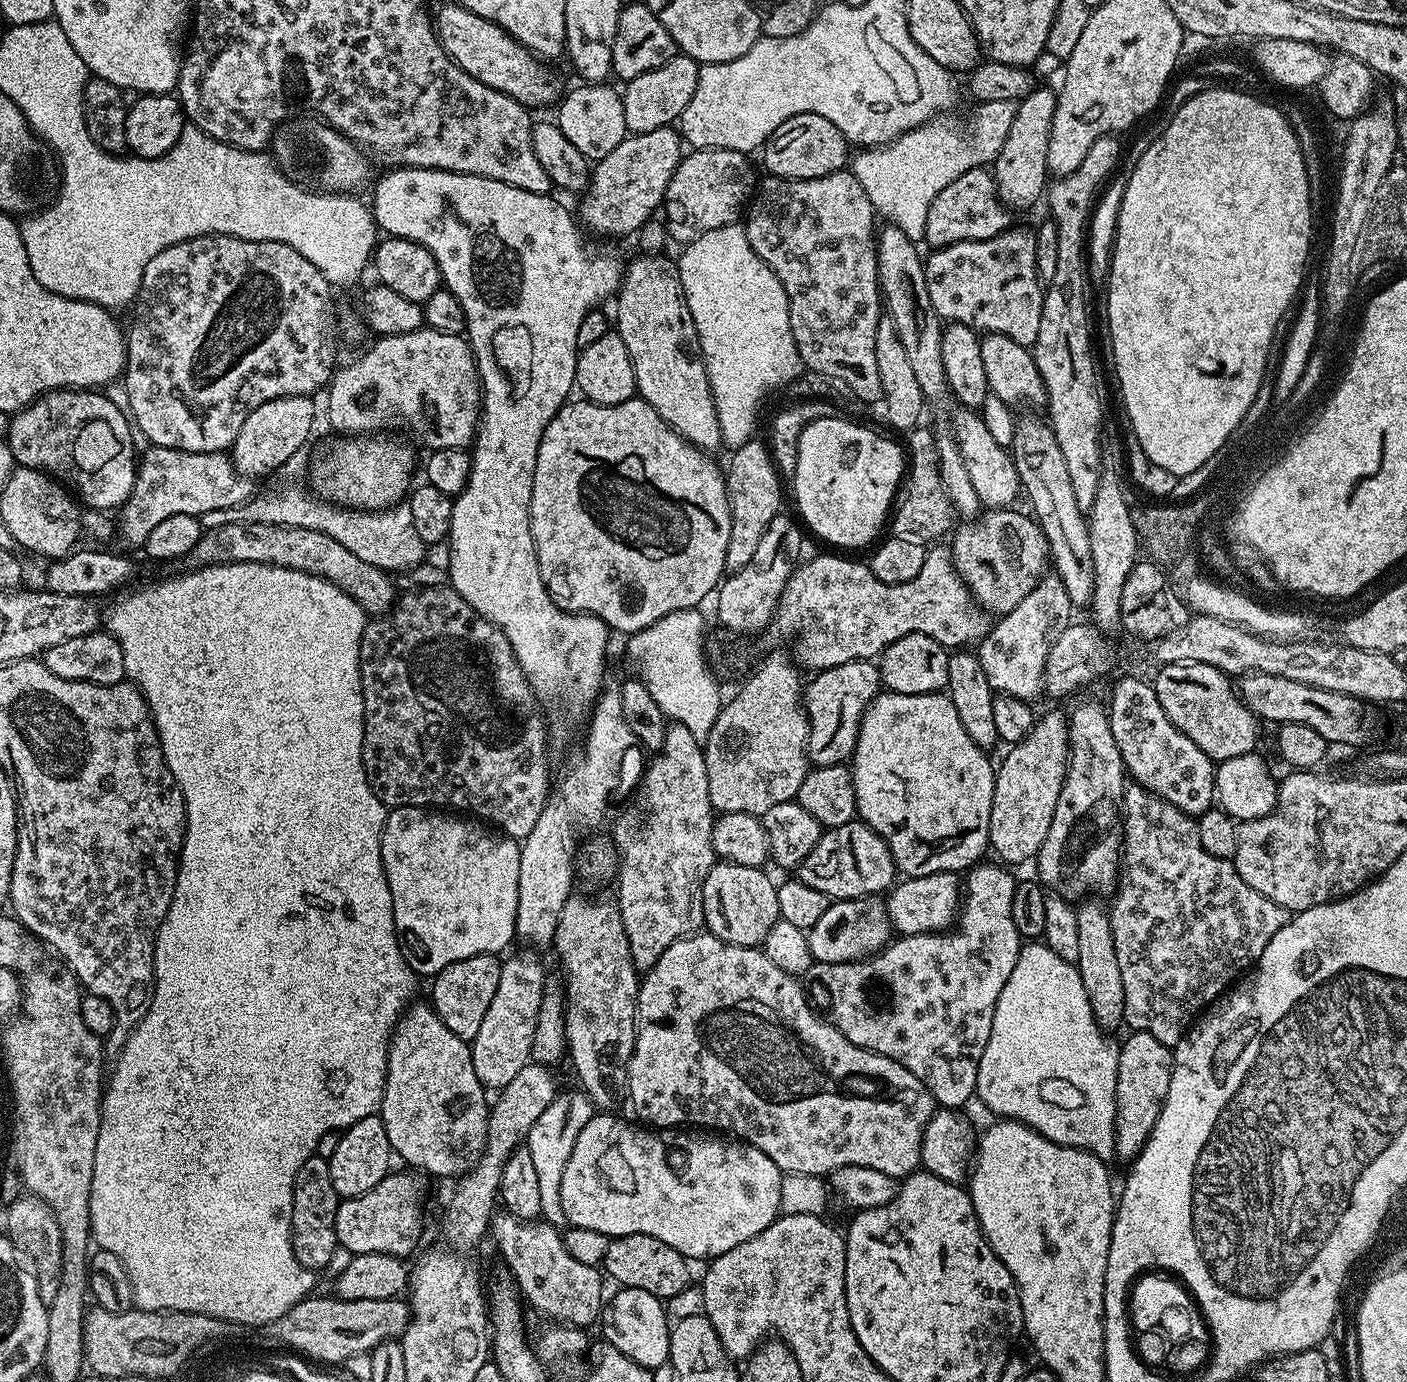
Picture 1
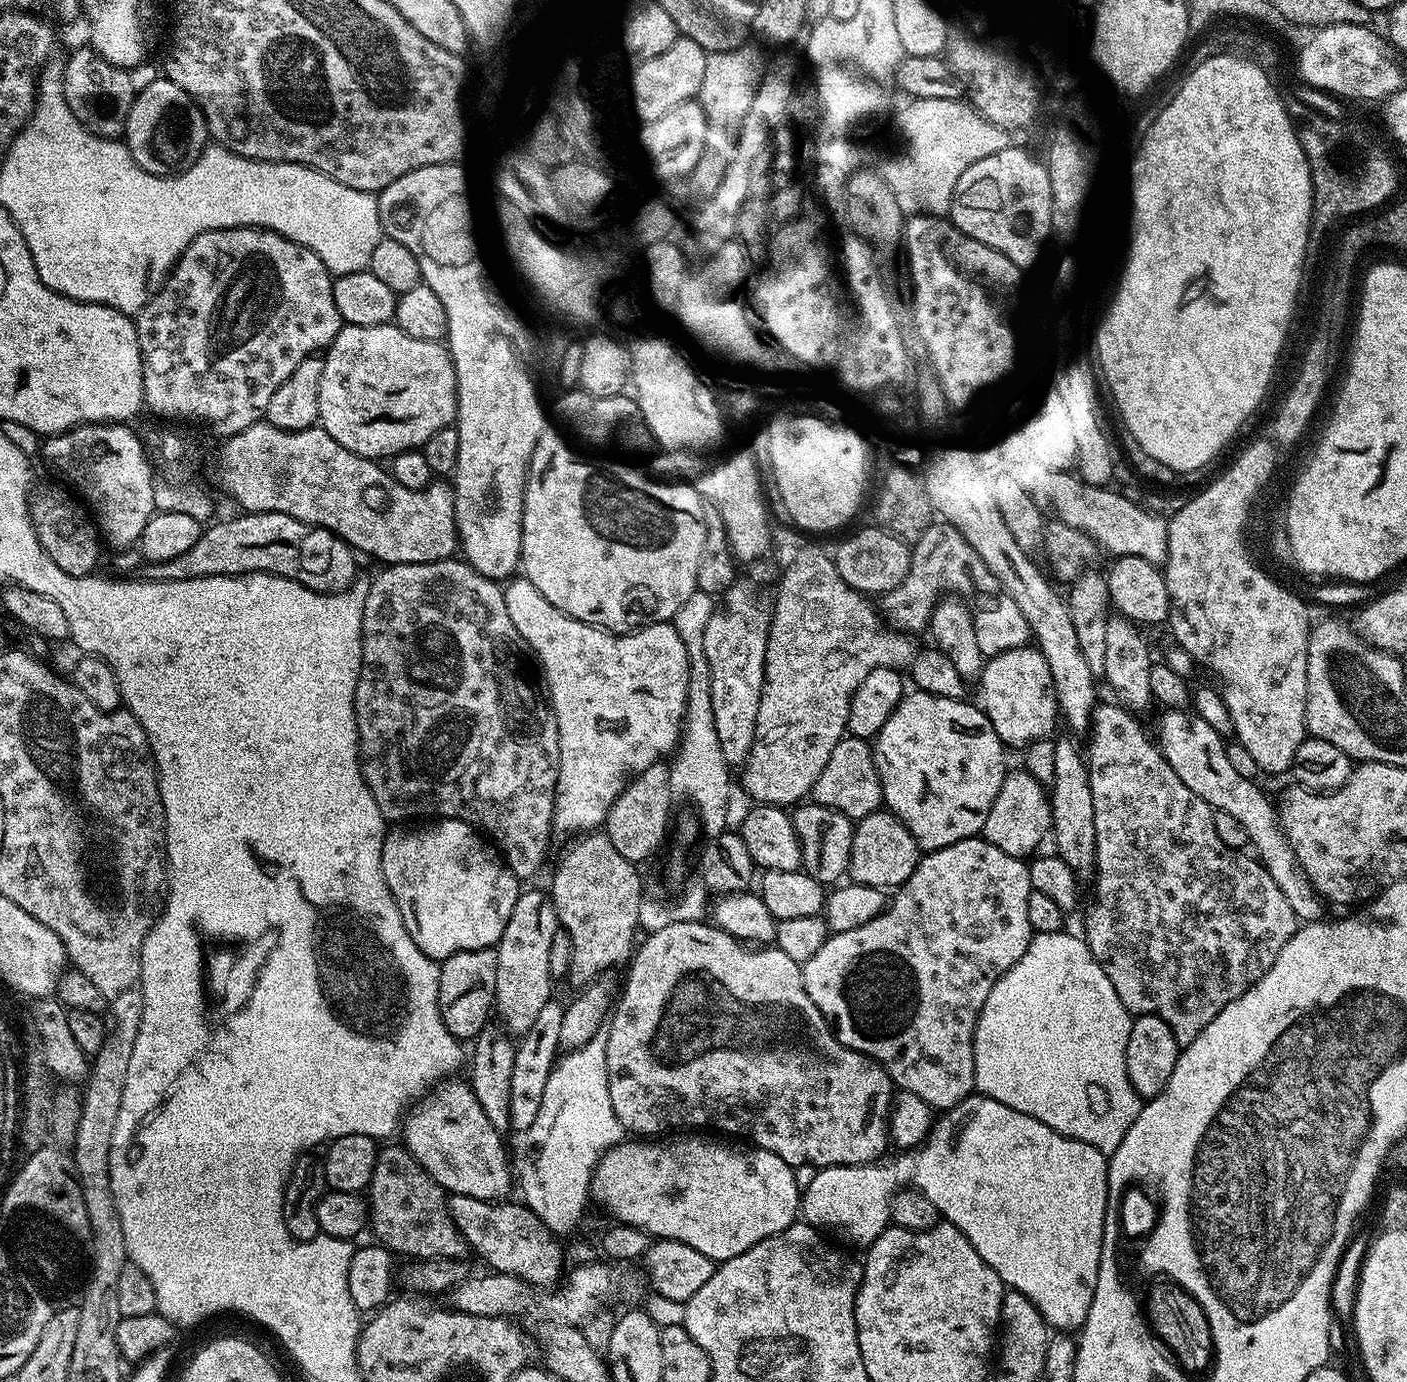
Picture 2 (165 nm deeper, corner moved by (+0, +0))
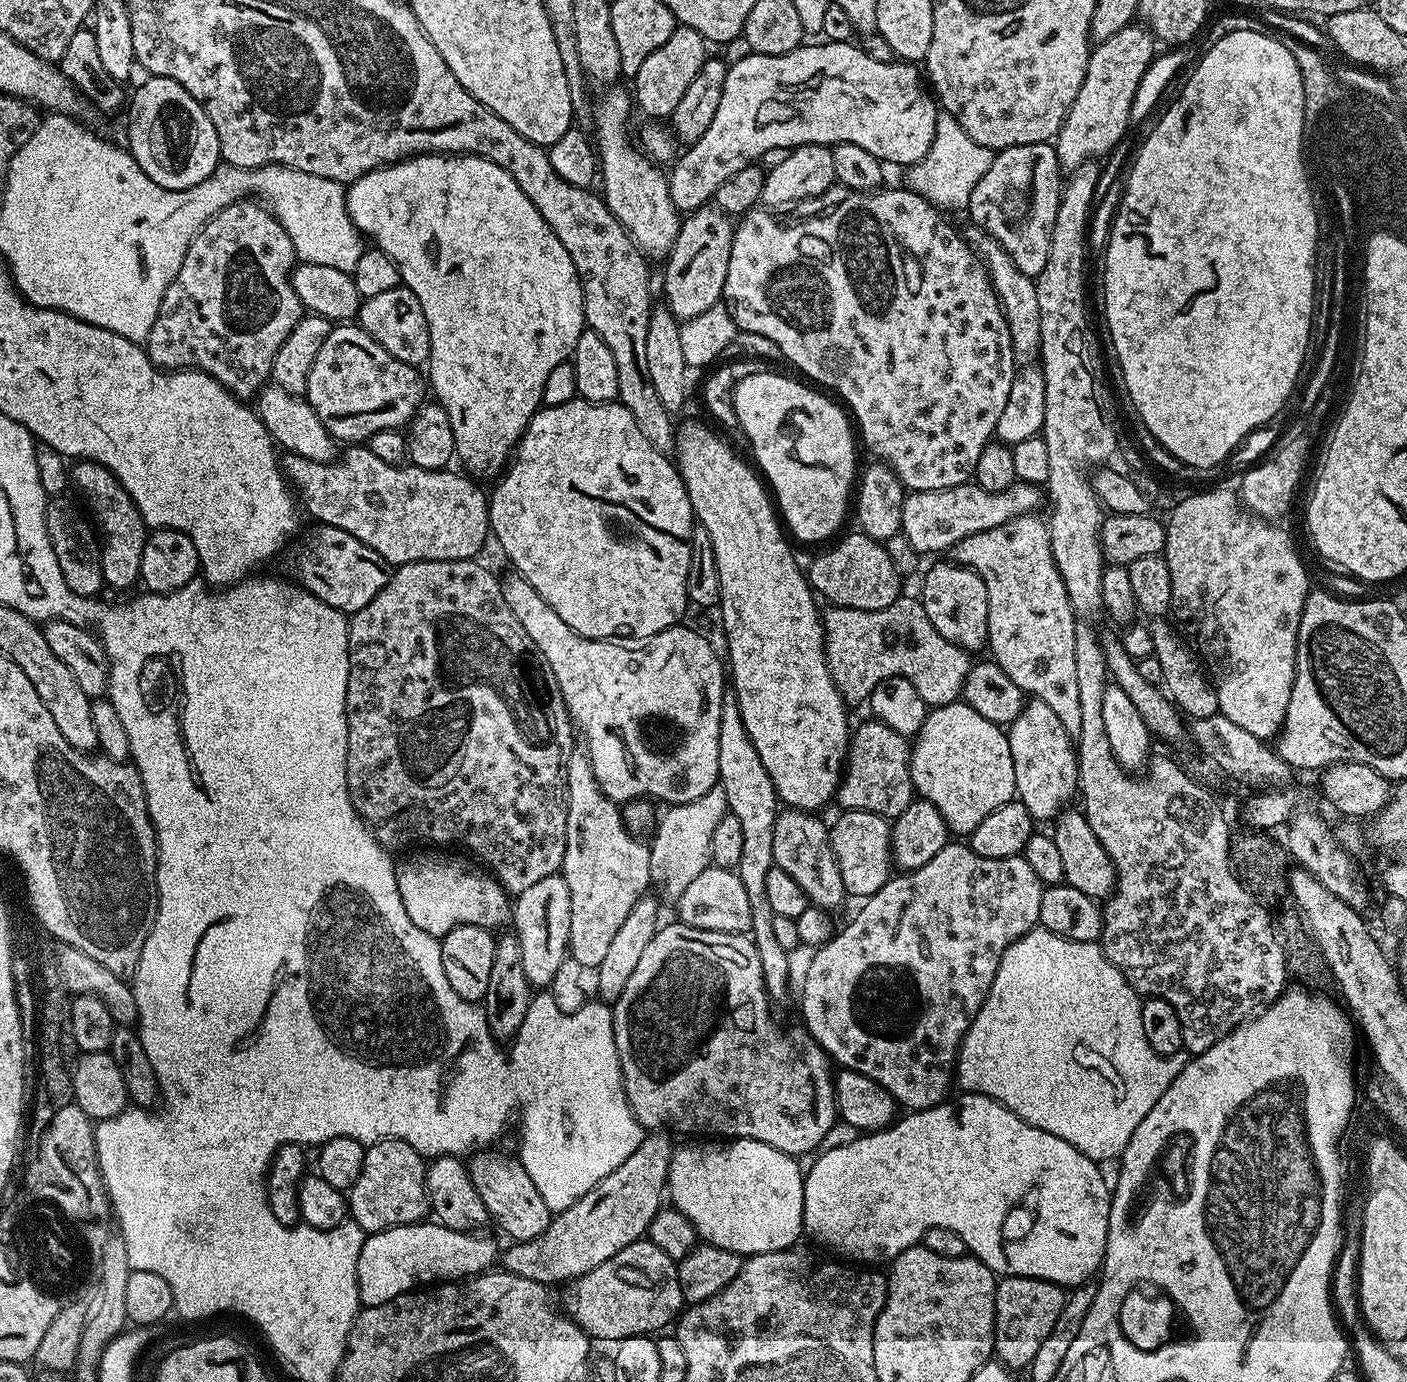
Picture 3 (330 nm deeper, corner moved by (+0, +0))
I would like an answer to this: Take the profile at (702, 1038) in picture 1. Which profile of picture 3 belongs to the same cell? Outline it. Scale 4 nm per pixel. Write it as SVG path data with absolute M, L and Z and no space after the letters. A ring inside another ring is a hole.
M679 922L667 924L665 923L654 934L654 938L650 938L634 974L630 974L630 979L626 982L620 997L614 1001L612 1008L614 1042L620 1059L620 1073L624 1079L624 1093L630 1102L634 1118L638 1118L640 1127L645 1130L664 1130L669 1124L680 1132L709 1132L712 1135L709 1137L712 1138L757 1140L766 1142L766 1146L774 1146L774 1150L782 1150L793 1158L797 1158L803 1152L814 1150L822 1142L827 1131L838 1122L834 1068L828 1053L811 1036L807 1034L787 1036L772 1021L772 1012L768 1009L770 1007L768 992L764 988L762 978L762 962L758 962L758 950L747 935L698 930Z

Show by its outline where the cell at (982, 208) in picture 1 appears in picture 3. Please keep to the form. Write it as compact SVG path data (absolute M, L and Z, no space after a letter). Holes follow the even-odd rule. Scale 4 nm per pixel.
M1051 143L1010 146L999 149L993 155L990 170L986 170L986 174L982 174L978 186L974 186L974 194L970 194L966 212L967 215L972 215L971 223L975 227L994 237L1006 250L1006 254L1010 254L1010 258L1014 258L1014 266L1018 266L1018 270L1022 270L1022 274L1035 278L1042 274L1042 270L1046 266L1046 258L1050 254L1050 238L1054 218L1058 214L1061 191L1062 169L1058 162L1056 149Z

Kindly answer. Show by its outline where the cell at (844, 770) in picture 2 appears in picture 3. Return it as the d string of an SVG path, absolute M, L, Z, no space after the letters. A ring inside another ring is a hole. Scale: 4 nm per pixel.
M868 718L865 724L855 725L848 745L848 759L840 787L836 789L835 803L844 810L862 810L885 818L894 818L906 810L914 799L910 778L912 750L909 737L890 730L878 719Z

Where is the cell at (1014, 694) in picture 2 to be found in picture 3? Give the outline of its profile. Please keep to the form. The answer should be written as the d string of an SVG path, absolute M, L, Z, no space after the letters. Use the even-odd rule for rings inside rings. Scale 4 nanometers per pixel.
M1032 698L1024 705L1024 709L1014 718L1014 722L1007 725L1008 741L1010 742L1010 758L1014 758L1014 782L1016 783L1016 796L1030 810L1033 821L1055 821L1056 817L1073 803L1080 786L1078 762L1076 761L1076 745L1073 737L1066 734L1066 726L1046 702Z

